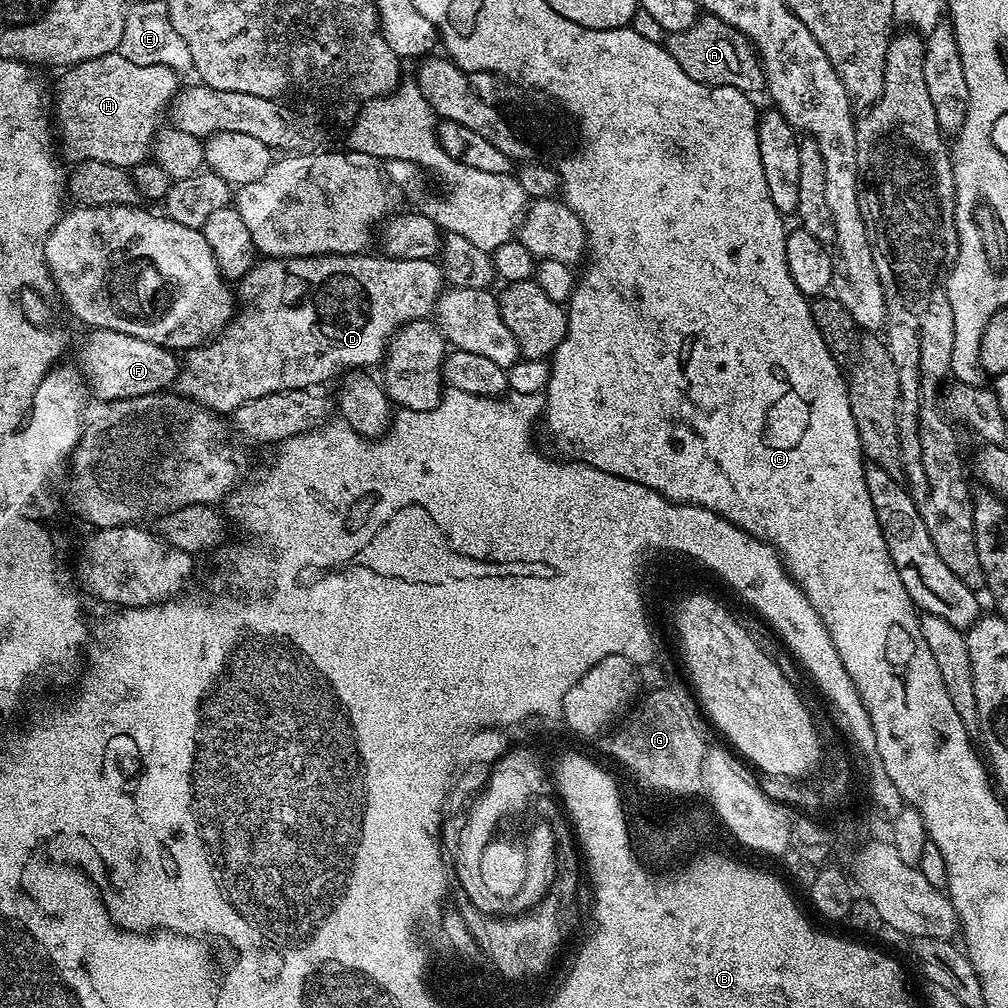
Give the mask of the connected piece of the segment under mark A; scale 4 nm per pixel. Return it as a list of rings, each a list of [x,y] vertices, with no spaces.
[[[701,15],[690,26],[681,32],[671,33],[667,37],[668,53],[678,62],[678,66],[690,78],[699,84],[714,86],[734,86],[738,90],[755,94],[765,87],[764,68],[752,43],[736,28],[731,28],[716,16]]]

